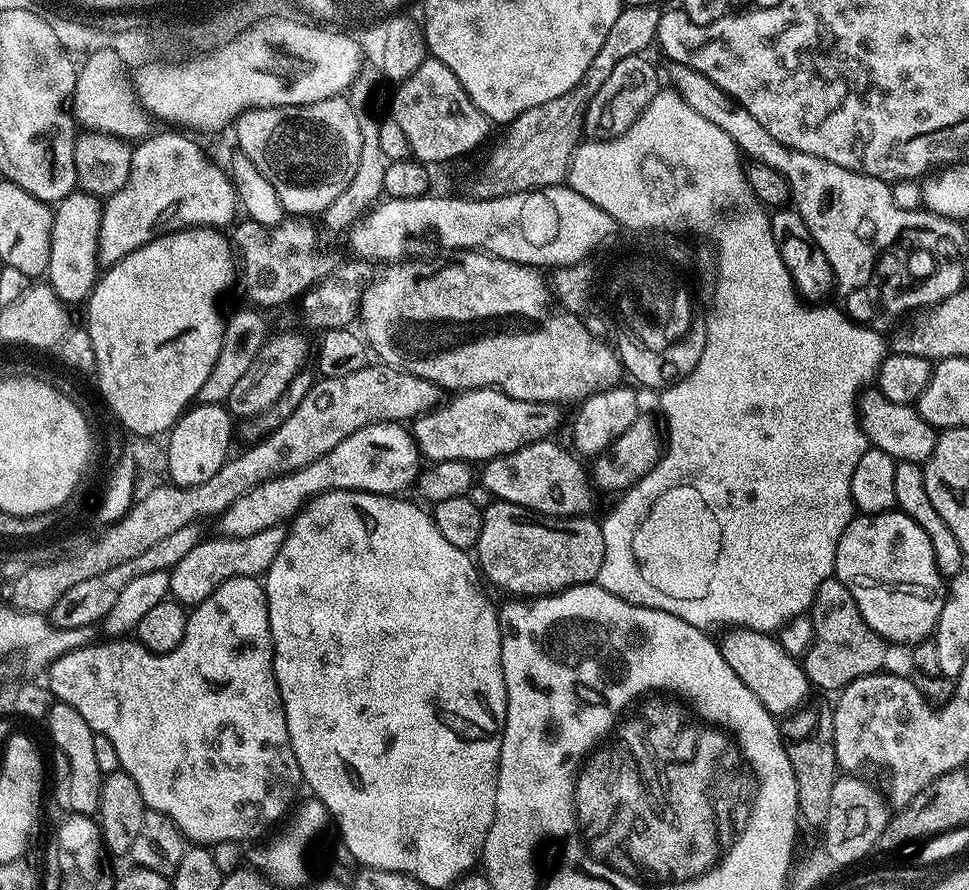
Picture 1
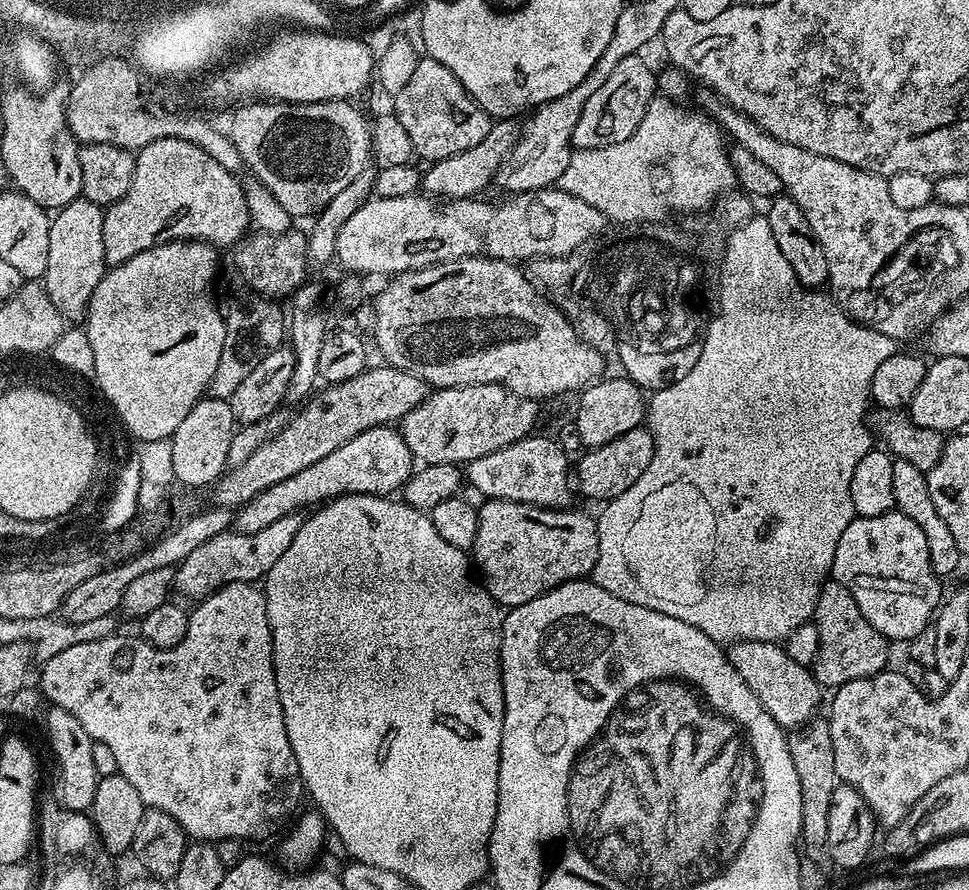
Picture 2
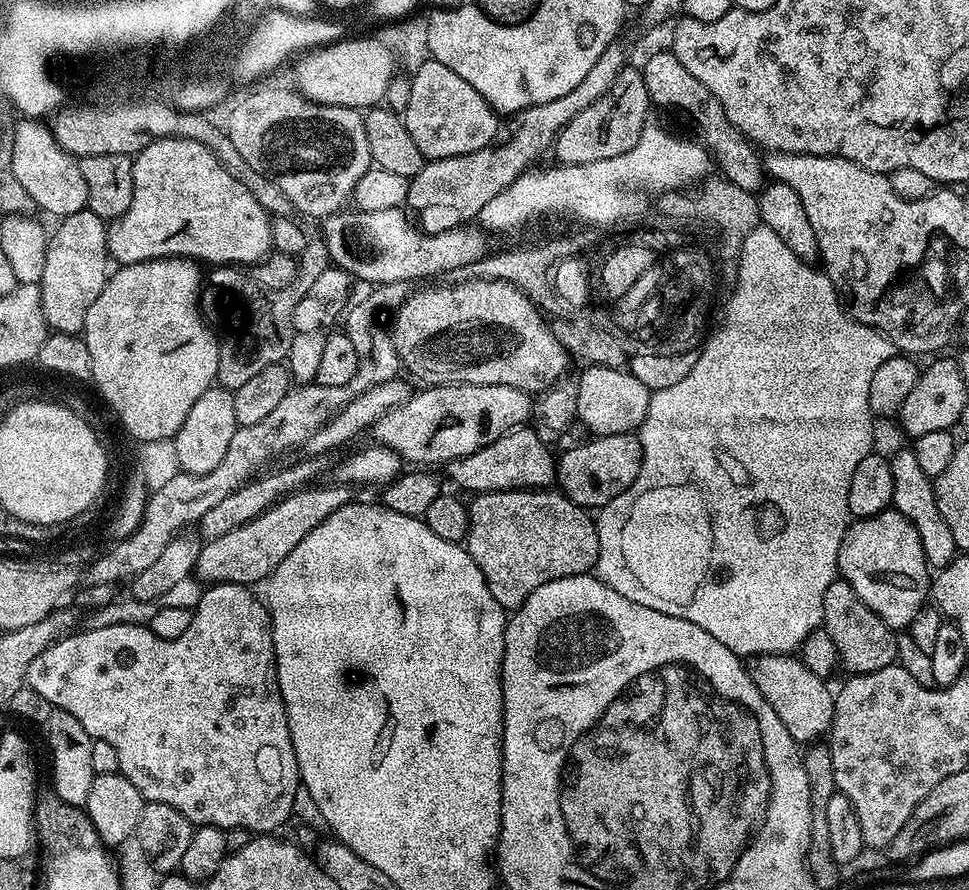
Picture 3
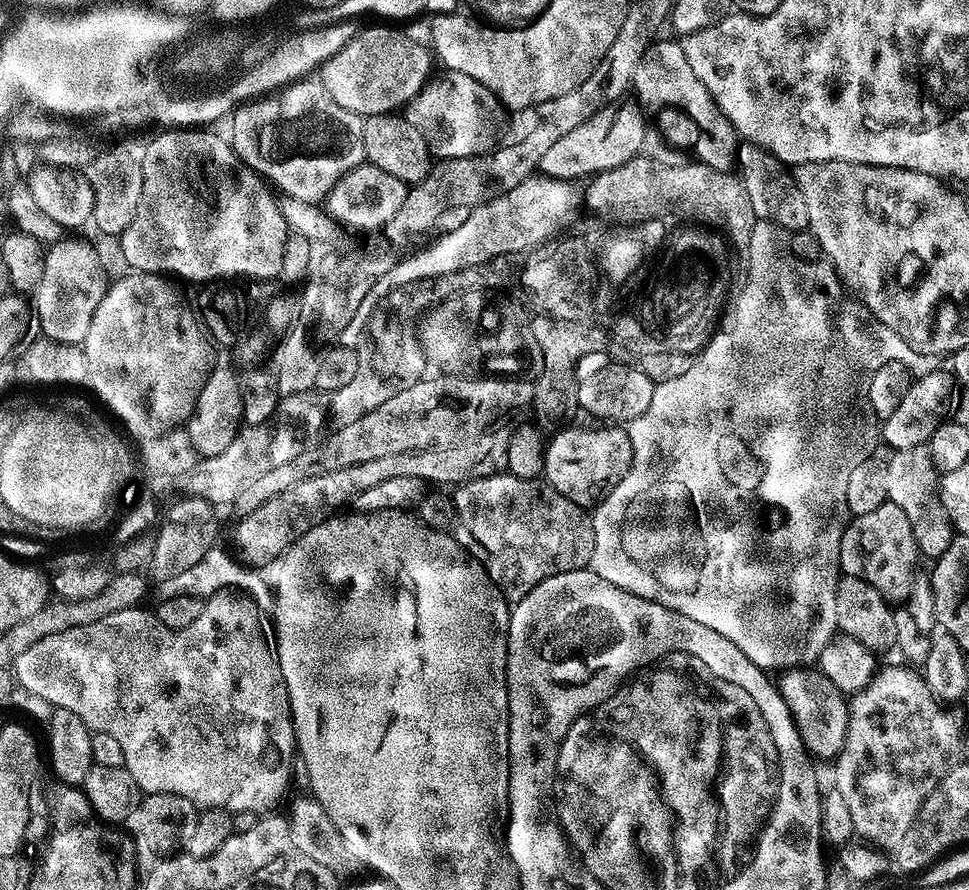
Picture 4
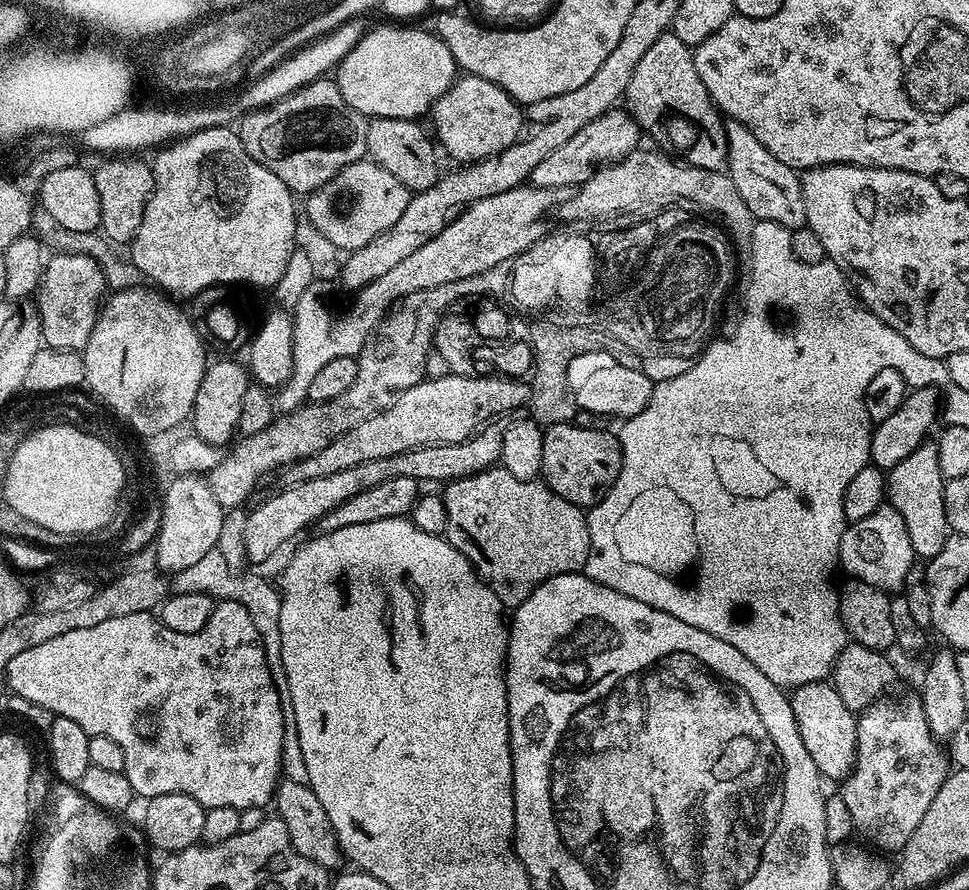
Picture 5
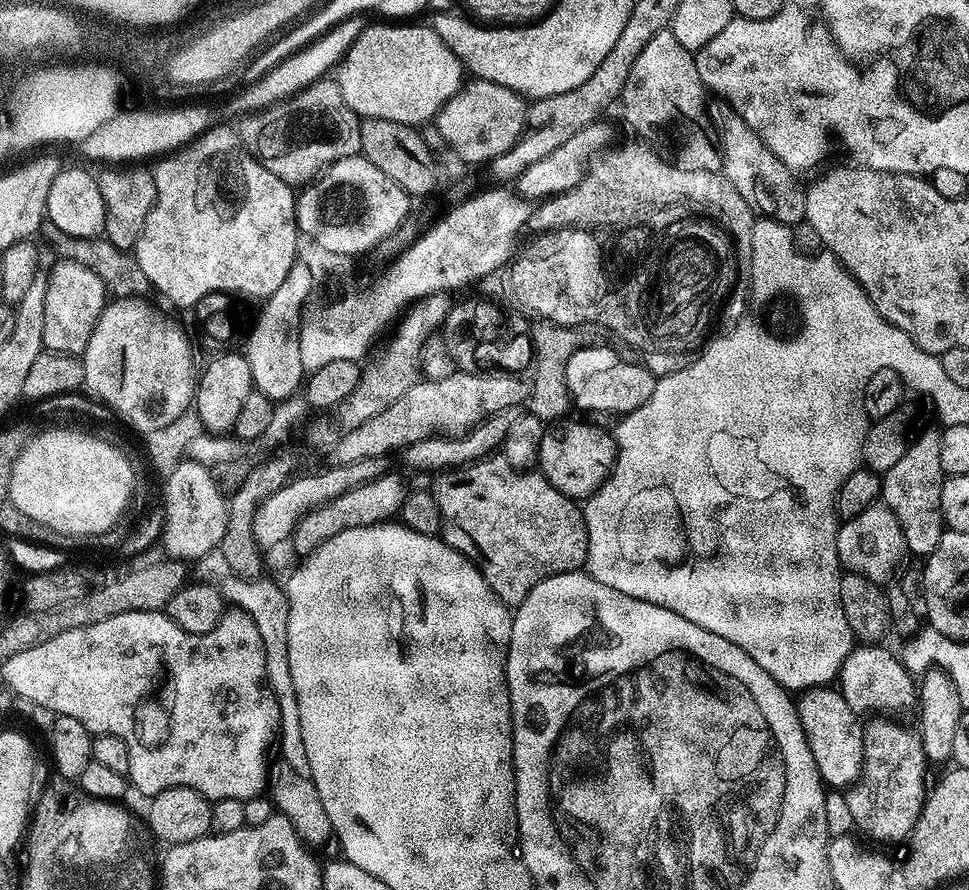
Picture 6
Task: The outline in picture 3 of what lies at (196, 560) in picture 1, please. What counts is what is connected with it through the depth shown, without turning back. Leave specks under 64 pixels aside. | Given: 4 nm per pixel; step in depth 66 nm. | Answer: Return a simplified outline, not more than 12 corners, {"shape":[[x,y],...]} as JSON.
{"shape":[[349,485],[306,486],[209,540],[195,575],[256,586],[334,510]]}

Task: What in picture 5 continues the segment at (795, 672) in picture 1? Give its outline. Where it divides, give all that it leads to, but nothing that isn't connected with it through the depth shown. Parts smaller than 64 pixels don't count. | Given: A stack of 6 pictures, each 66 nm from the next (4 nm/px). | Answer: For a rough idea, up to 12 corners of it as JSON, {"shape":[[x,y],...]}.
{"shape":[[824,680],[790,699],[821,777],[839,781],[856,755],[856,716]]}

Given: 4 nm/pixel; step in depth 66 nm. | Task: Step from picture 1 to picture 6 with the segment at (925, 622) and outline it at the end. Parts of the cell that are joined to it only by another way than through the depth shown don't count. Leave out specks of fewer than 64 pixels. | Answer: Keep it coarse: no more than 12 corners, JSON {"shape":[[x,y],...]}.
{"shape":[[883,502],[836,529],[840,563],[881,586],[906,560]]}

